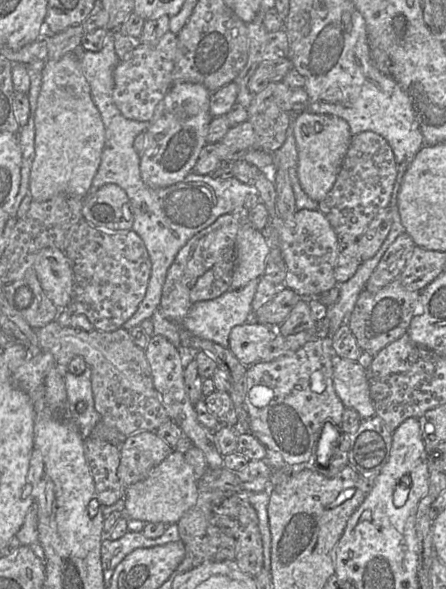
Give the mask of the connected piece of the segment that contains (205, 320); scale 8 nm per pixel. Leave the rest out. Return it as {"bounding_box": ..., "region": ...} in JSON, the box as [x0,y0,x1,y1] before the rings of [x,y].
{"bounding_box":[182,278,259,348],"region":[[[259,278],[252,280],[238,290],[228,290],[218,298],[195,303],[182,321],[182,328],[201,339],[209,340],[229,348],[229,335],[233,327],[242,325],[253,318],[252,301]]]}

